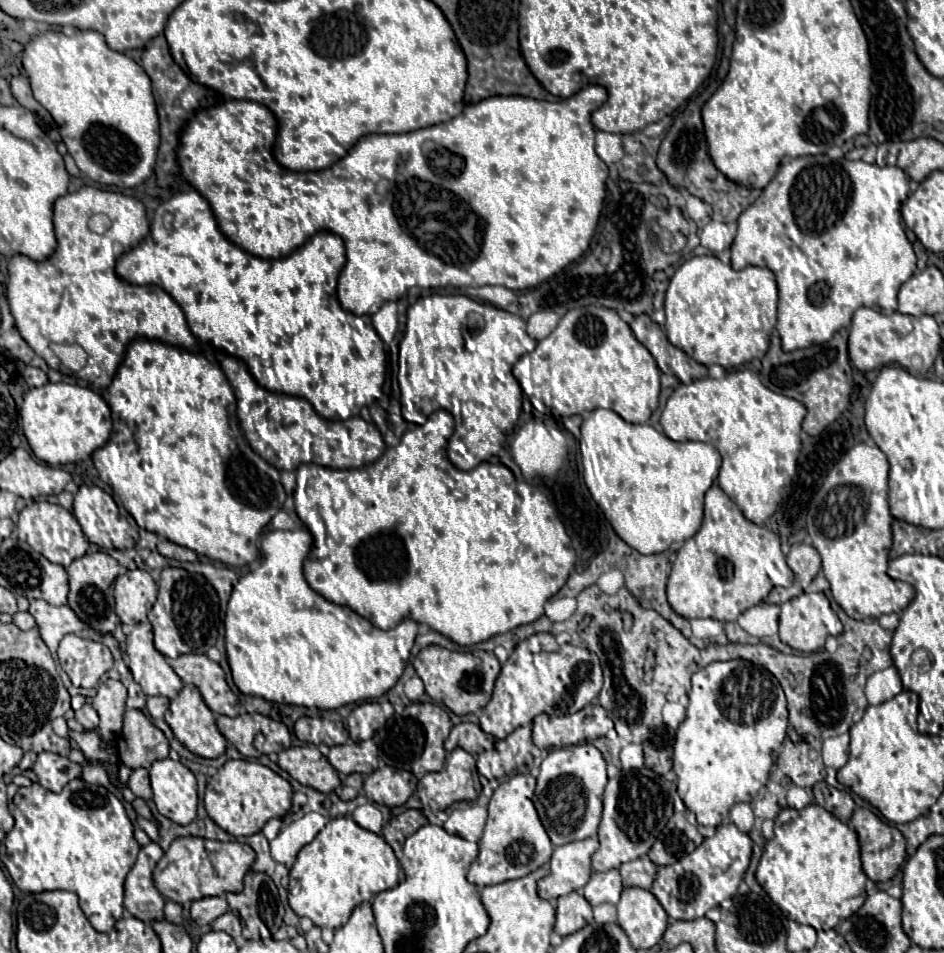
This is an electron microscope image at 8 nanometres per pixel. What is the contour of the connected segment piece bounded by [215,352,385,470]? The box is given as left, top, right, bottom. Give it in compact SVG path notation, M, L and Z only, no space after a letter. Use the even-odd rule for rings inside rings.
M215 352L215 356L235 390L239 402L237 418L245 438L249 440L251 448L277 470L295 470L305 462L321 464L327 468L361 468L369 462L375 462L383 454L385 442L373 422L365 422L359 416L343 422L325 420L305 398L269 392L261 388L253 376L245 372L235 374L235 370L247 370L247 364L241 358L223 352ZM243 418L247 418L247 426L243 424Z

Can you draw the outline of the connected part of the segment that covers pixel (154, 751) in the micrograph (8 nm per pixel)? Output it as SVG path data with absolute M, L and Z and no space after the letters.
M126 710L123 728L115 738L120 762L129 768L149 768L155 760L163 760L169 754L169 742L165 734L151 724L141 710Z

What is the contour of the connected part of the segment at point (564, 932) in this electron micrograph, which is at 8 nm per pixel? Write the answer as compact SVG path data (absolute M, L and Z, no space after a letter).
M571 892L571 894L565 894L557 900L555 932L559 936L569 936L591 922L593 922L591 904L581 894Z

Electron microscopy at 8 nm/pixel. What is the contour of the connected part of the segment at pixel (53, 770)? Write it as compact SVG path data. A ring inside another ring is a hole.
M41 752L33 764L33 772L39 778L39 784L47 790L61 792L61 788L81 774L81 764L71 762L65 756L55 752Z

